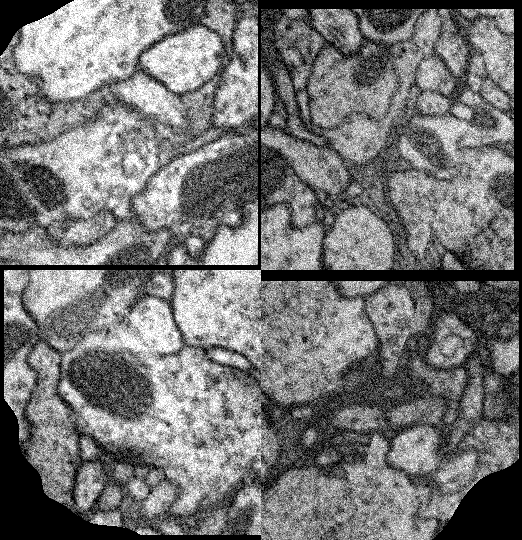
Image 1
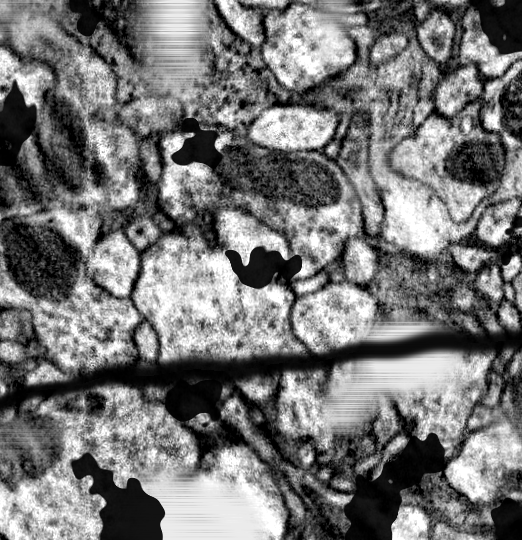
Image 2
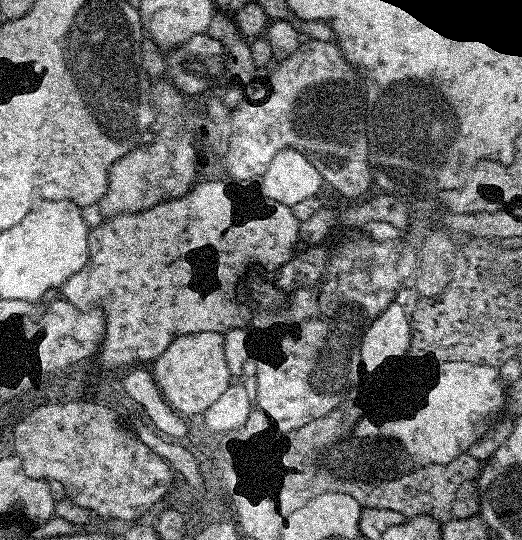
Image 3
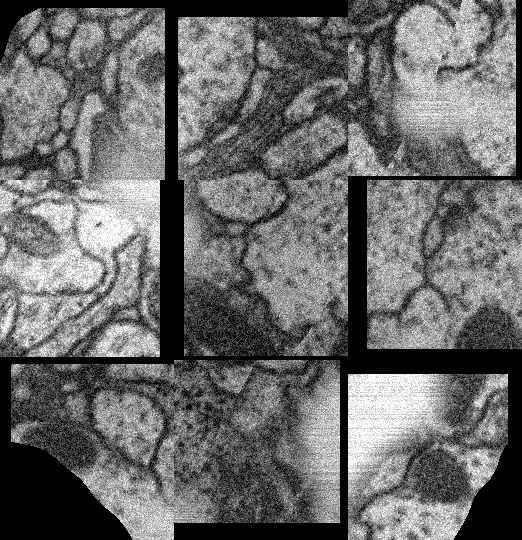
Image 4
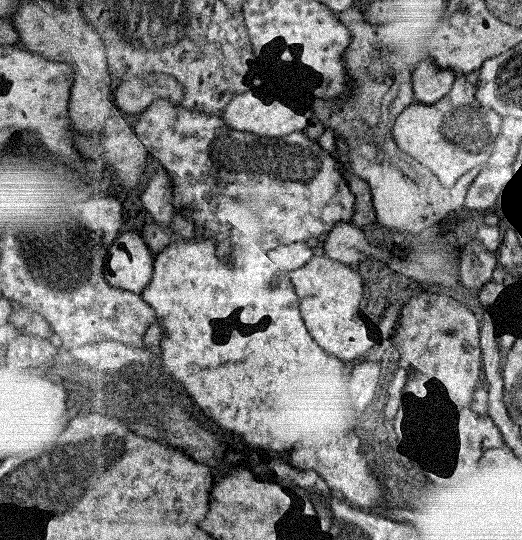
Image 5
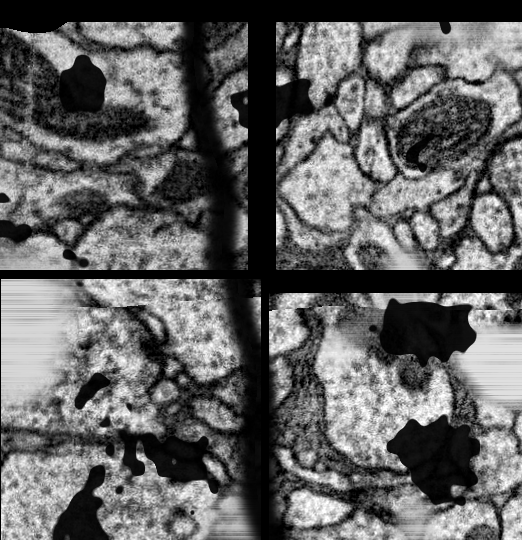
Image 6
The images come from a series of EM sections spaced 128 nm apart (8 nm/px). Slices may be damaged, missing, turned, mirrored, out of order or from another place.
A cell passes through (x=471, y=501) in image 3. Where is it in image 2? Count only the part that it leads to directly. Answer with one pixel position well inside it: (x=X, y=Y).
(x=393, y=44)

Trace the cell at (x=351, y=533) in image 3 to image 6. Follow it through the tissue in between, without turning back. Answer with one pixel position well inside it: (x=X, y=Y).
(x=326, y=187)

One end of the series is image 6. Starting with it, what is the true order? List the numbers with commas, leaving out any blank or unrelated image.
6, 1, 4, 2, 5, 3

